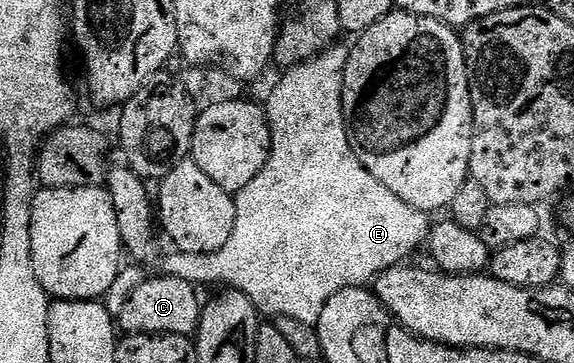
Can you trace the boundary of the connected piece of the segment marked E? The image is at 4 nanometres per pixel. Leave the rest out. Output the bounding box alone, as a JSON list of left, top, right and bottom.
[164,46,431,327]

